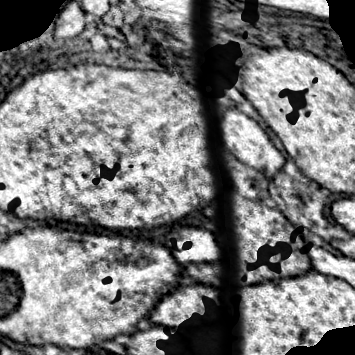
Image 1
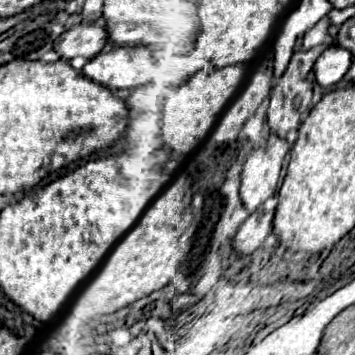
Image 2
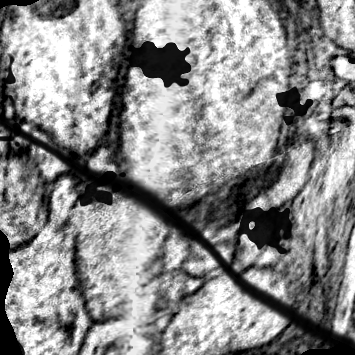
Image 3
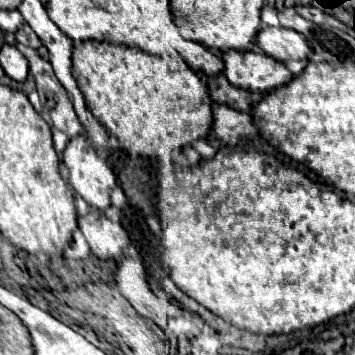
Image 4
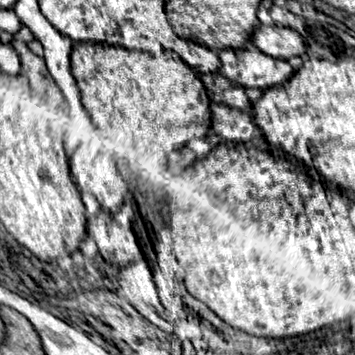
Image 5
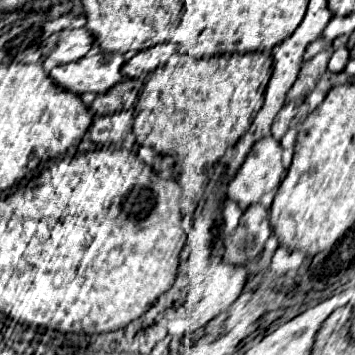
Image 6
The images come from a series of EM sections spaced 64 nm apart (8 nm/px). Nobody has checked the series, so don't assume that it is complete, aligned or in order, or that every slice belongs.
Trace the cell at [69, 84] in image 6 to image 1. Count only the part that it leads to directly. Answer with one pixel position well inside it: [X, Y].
[194, 305]

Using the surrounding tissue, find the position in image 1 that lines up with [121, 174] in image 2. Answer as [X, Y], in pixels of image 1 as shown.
[141, 209]

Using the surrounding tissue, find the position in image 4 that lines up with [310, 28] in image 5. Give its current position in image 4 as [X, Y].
[316, 32]

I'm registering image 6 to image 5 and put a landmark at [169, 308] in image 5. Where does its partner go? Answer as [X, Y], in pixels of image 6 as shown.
[191, 304]

